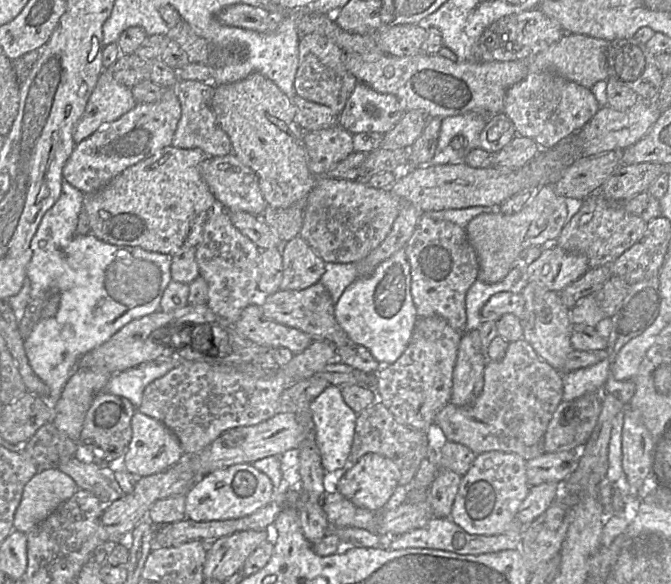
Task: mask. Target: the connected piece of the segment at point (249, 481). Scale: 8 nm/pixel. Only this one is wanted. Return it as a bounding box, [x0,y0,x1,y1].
[186,464,273,522]

